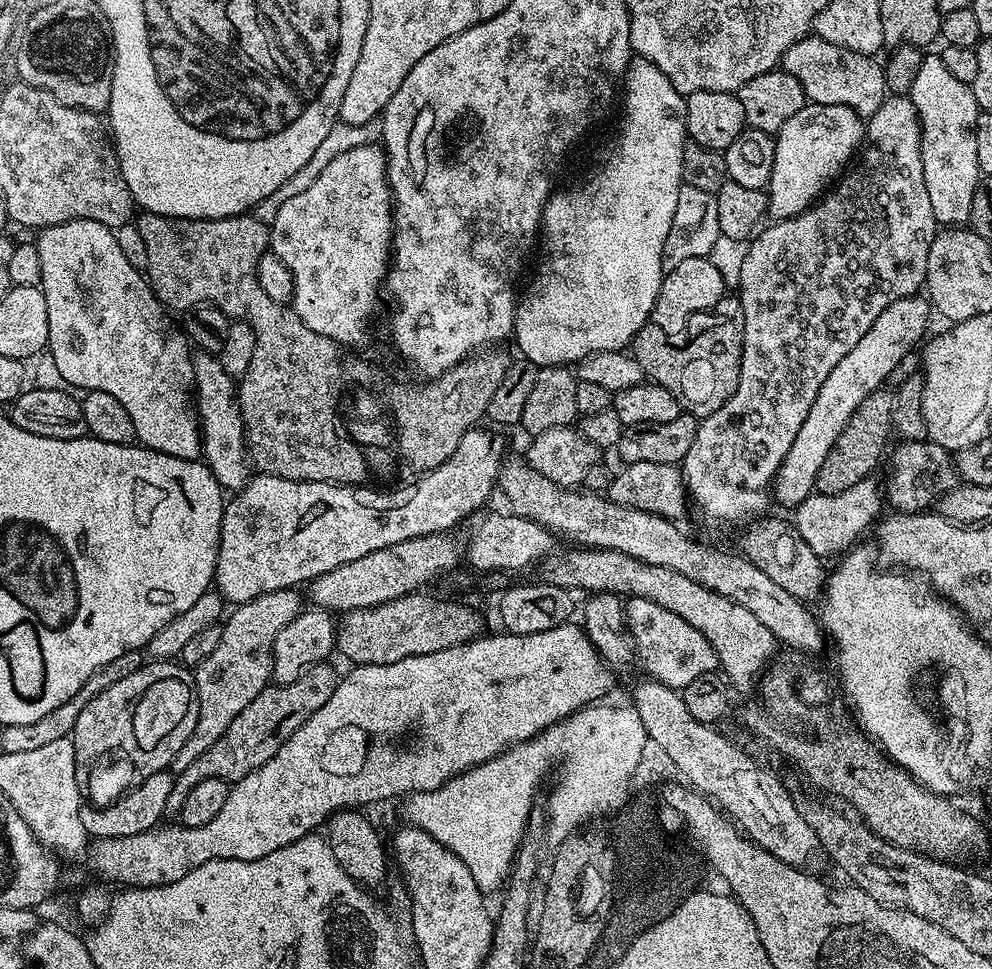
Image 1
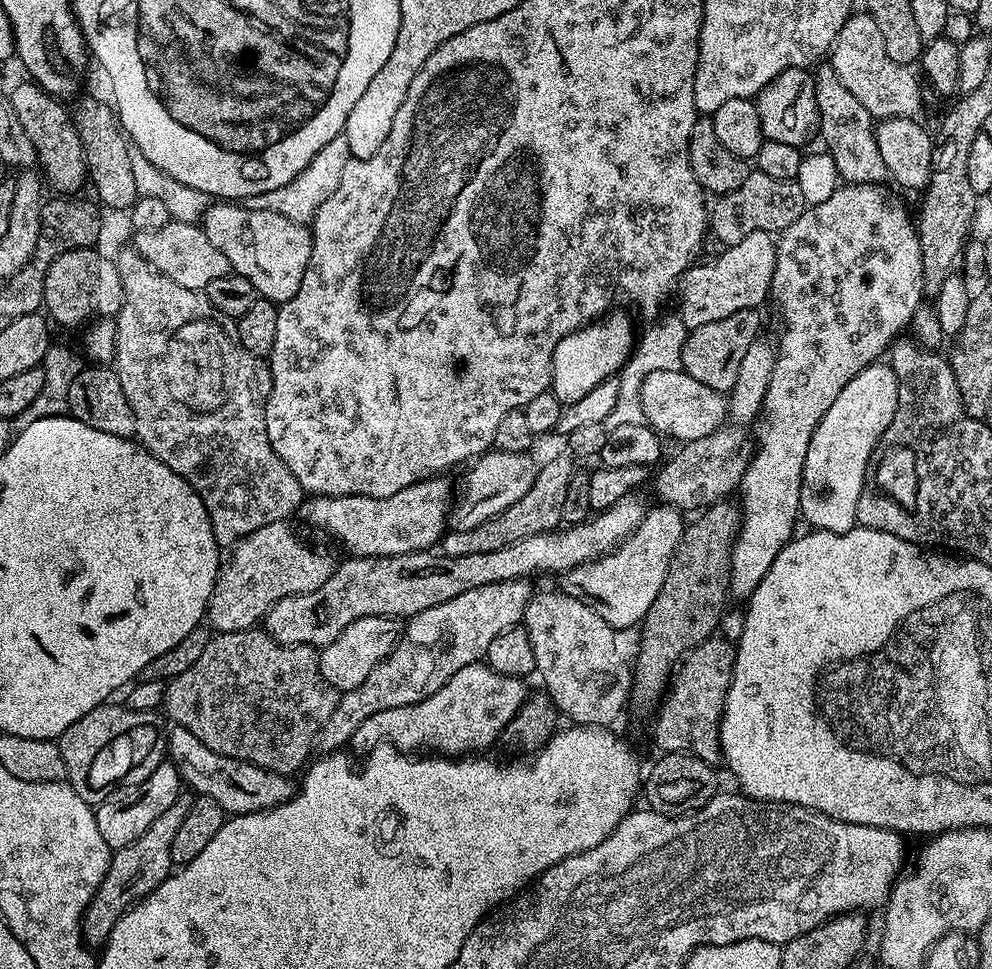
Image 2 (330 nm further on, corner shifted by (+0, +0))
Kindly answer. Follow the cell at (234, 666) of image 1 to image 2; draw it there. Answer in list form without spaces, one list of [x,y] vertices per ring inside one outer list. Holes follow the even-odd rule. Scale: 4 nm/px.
[[[633,494],[622,498],[614,507],[609,508],[607,512],[593,515],[584,521],[583,524],[574,524],[571,526],[561,527],[559,530],[543,532],[542,534],[534,534],[530,538],[522,538],[518,542],[514,542],[510,546],[502,546],[502,550],[490,550],[490,554],[466,554],[462,558],[454,558],[453,556],[445,556],[443,554],[433,554],[431,551],[423,552],[407,552],[401,556],[358,556],[348,558],[345,564],[337,563],[333,567],[331,574],[326,578],[326,582],[322,582],[322,586],[318,586],[318,590],[313,592],[303,592],[297,596],[287,596],[282,598],[264,617],[262,624],[268,635],[273,636],[279,644],[308,644],[311,648],[322,649],[330,642],[334,642],[334,638],[338,638],[338,634],[342,634],[342,630],[346,630],[346,626],[350,626],[350,622],[354,622],[358,618],[366,618],[367,616],[391,616],[393,618],[407,618],[416,616],[422,610],[430,610],[430,606],[438,606],[442,602],[450,602],[450,598],[458,598],[458,594],[466,594],[466,590],[474,590],[478,586],[486,586],[487,584],[497,584],[498,582],[506,582],[507,580],[523,580],[525,578],[533,578],[539,572],[556,572],[555,574],[563,574],[569,572],[574,566],[585,564],[591,560],[596,560],[599,556],[605,556],[608,552],[614,552],[619,544],[627,540],[628,535],[632,533],[644,520],[646,515],[646,503],[640,497],[640,494]]]

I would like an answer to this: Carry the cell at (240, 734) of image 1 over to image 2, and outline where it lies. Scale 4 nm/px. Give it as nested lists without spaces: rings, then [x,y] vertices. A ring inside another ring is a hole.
[[[181,794],[174,802],[174,806],[170,806],[170,810],[164,811],[159,818],[154,818],[154,822],[150,822],[150,830],[146,830],[146,834],[142,834],[125,848],[115,849],[111,853],[104,880],[97,886],[92,903],[80,919],[80,931],[83,932],[84,944],[89,949],[103,949],[105,942],[108,941],[110,930],[114,930],[118,918],[122,918],[124,912],[150,895],[173,871],[170,846],[192,802],[191,795]]]

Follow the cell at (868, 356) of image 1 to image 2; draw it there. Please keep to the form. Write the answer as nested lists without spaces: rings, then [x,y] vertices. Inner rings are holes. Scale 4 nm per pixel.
[[[877,362],[854,374],[854,378],[846,382],[842,394],[834,398],[834,406],[824,412],[808,443],[800,491],[800,516],[808,519],[813,529],[822,532],[849,532],[851,528],[857,527],[858,498],[862,494],[868,459],[876,449],[886,426],[894,422],[894,410],[898,410],[898,378],[891,363]]]

